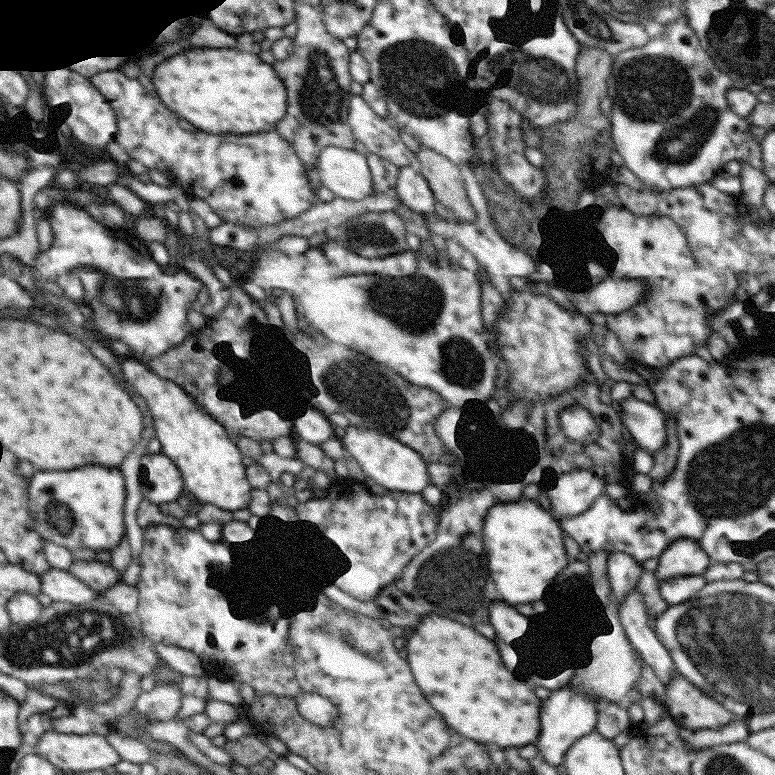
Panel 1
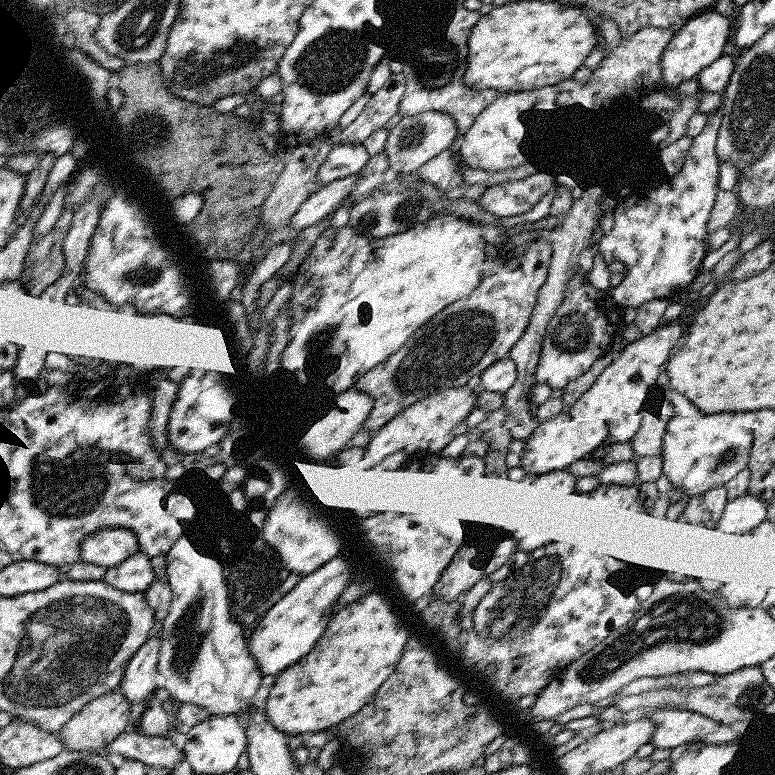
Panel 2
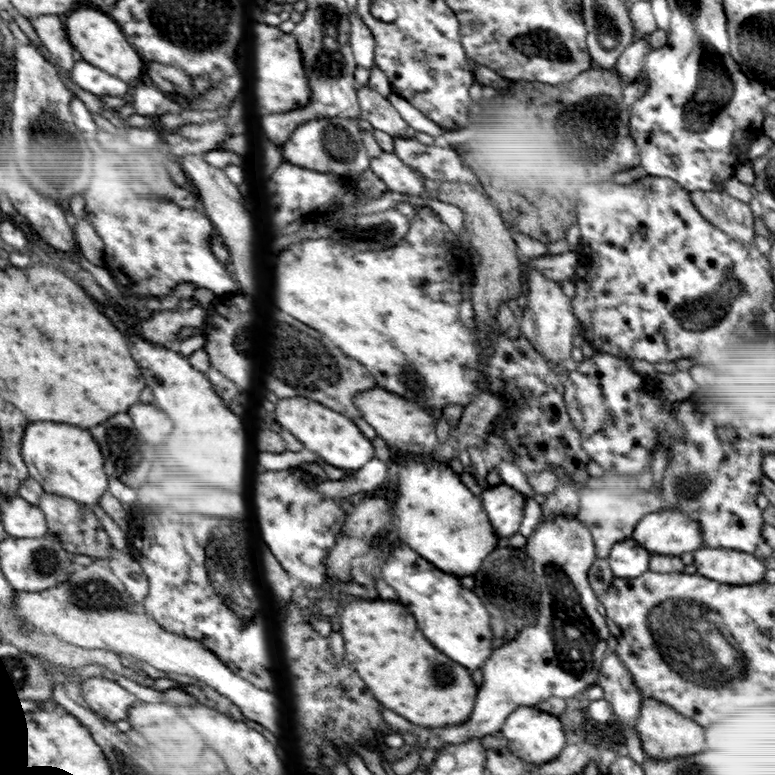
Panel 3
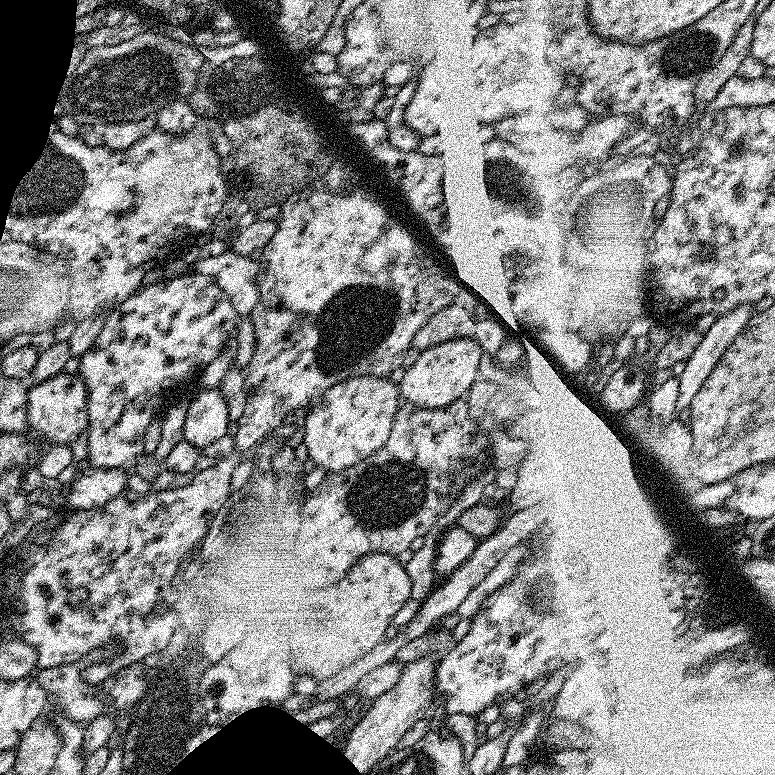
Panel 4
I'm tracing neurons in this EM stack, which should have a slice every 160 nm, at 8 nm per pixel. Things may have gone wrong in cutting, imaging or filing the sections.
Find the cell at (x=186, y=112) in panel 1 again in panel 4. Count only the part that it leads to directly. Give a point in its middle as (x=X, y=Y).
(x=510, y=67)

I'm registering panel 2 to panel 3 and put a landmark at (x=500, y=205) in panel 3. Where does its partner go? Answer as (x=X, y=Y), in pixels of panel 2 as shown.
(x=251, y=213)

